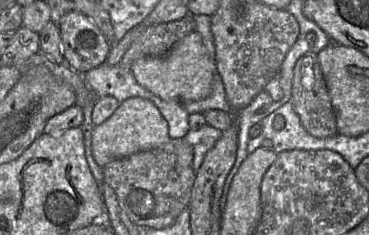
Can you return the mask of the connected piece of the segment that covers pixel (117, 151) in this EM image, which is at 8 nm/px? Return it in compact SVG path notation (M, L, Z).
M131 97L121 102L115 112L103 123L94 126L91 142L92 156L103 168L116 158L156 148L169 139L167 121L156 105L145 98Z

